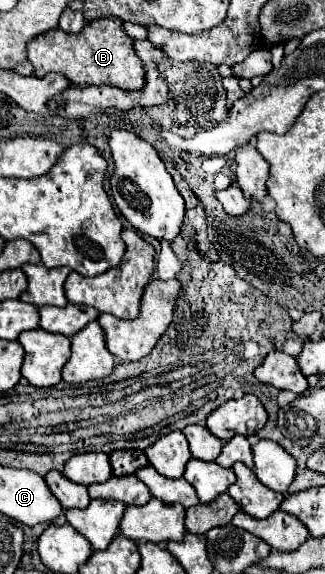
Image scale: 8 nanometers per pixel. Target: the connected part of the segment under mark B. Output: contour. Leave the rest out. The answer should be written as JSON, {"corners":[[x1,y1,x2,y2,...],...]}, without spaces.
{"corners":[[99,18,83,26,79,34,67,34,53,28,27,42,27,54,33,64,35,76,59,72,67,76,75,86,109,84,123,90,141,90,145,86,145,68,135,54,133,38,123,30,123,20]]}

